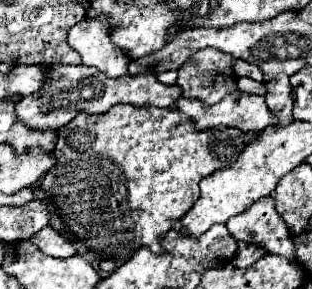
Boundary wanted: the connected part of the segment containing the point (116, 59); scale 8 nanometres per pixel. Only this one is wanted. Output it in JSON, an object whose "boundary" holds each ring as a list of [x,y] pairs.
{"boundary":[[[104,17],[84,19],[78,25],[70,27],[68,45],[80,53],[84,65],[92,65],[102,71],[106,77],[120,77],[126,73],[128,57],[112,45],[110,25]]]}

